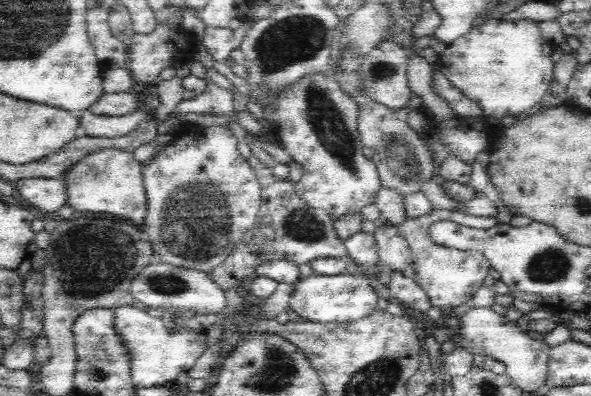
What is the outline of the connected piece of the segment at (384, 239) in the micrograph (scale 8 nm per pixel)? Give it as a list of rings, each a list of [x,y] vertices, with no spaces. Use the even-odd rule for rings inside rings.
[[[380,222],[374,230],[374,238],[382,268],[386,268],[388,272],[404,272],[404,268],[412,264],[412,250],[406,238],[400,234],[400,228]]]

